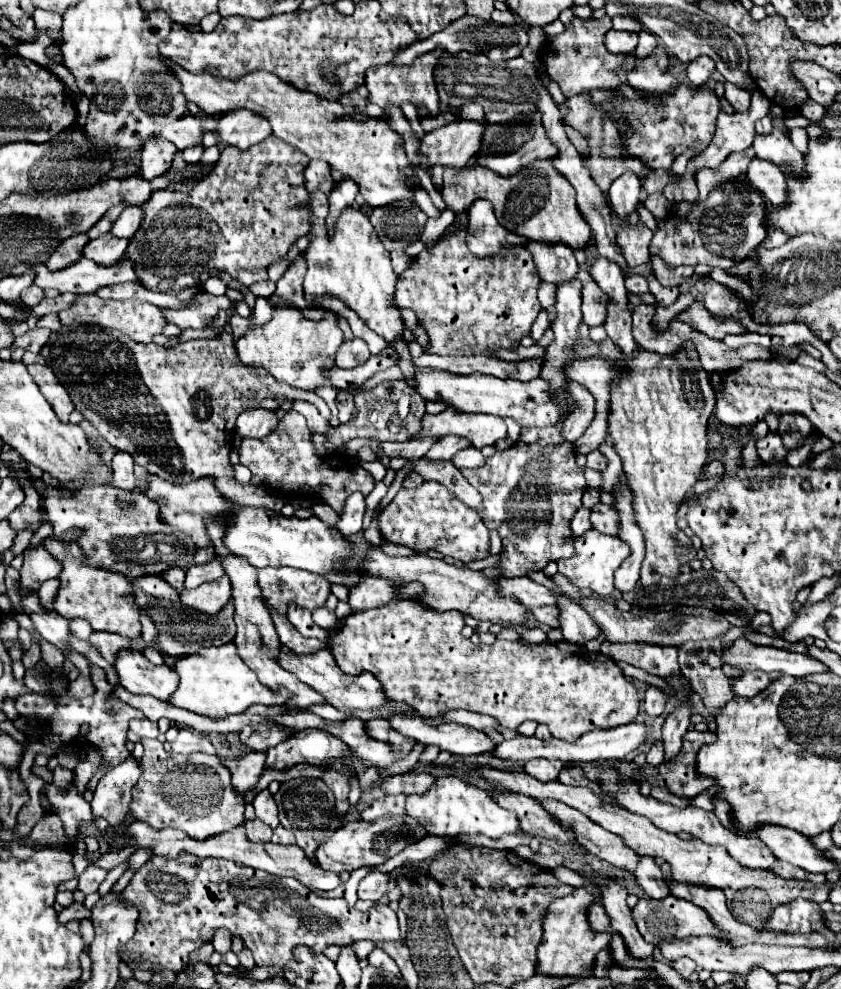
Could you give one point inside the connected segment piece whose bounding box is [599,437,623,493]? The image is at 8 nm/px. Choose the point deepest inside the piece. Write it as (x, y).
(614, 470)

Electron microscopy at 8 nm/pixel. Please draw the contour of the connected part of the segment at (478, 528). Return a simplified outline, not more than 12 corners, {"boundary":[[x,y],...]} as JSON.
{"boundary":[[435,481],[399,489],[385,541],[469,563],[489,555],[477,511]]}

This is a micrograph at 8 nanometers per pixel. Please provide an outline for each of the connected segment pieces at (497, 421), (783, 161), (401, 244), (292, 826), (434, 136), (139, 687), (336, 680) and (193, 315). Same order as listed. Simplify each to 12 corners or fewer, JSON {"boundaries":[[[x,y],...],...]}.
{"boundaries":[[[425,414],[419,437],[459,435],[475,449],[507,437],[501,417]],[[777,129],[755,137],[753,149],[795,173],[803,173],[803,155]],[[413,201],[373,209],[387,251],[419,241],[427,215]],[[321,779],[281,783],[281,825],[305,857],[341,827]],[[451,121],[425,133],[421,155],[463,167],[485,133],[483,121]],[[135,649],[117,653],[115,671],[131,693],[169,701],[179,675]],[[329,649],[279,653],[283,669],[339,711],[377,709],[381,683],[347,675]],[[203,293],[183,309],[161,309],[179,329],[205,329],[227,297]]]}

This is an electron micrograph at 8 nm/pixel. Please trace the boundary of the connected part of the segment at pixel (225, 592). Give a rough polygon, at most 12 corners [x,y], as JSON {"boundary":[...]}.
{"boundary":[[229,577],[183,589],[183,605],[217,613],[231,599]]}

